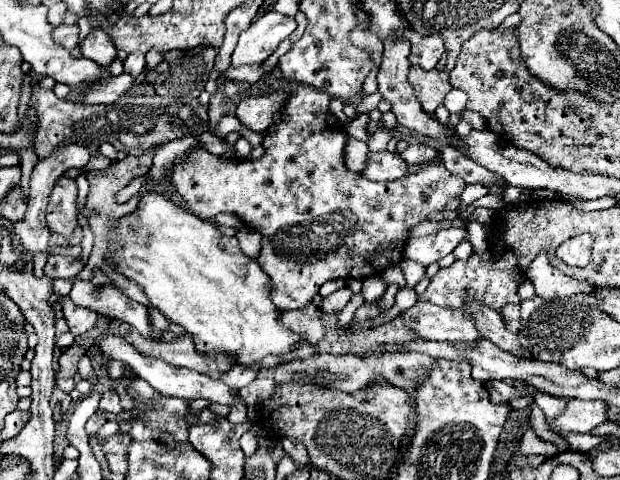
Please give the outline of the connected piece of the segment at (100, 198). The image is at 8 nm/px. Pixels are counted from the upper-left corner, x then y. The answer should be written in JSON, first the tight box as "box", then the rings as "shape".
{"box":[53,146,158,307],"shape":[[[152,146],[152,148],[146,150],[142,156],[128,156],[128,158],[124,158],[124,160],[112,162],[112,166],[108,166],[106,170],[98,170],[98,172],[92,170],[92,172],[88,172],[86,178],[88,178],[88,182],[90,182],[90,192],[88,192],[88,196],[86,196],[86,206],[88,206],[90,210],[98,212],[96,220],[88,220],[88,222],[90,222],[90,228],[92,228],[94,234],[94,246],[82,272],[73,279],[57,279],[53,281],[55,295],[59,297],[69,295],[74,282],[78,280],[89,280],[92,276],[93,270],[99,268],[112,278],[114,284],[124,292],[125,296],[128,296],[128,298],[148,307],[150,302],[145,296],[142,287],[135,282],[129,281],[124,276],[119,275],[115,270],[115,265],[112,262],[106,262],[104,256],[107,250],[113,249],[113,246],[108,244],[106,238],[110,233],[110,230],[113,229],[116,218],[122,218],[122,216],[134,212],[134,208],[130,208],[130,206],[120,206],[120,204],[116,204],[116,200],[114,200],[114,198],[116,198],[116,192],[120,192],[124,186],[128,186],[130,180],[134,180],[134,178],[138,178],[138,176],[144,176],[144,174],[150,170],[150,166],[152,166],[152,156],[154,156],[156,148],[158,148],[158,146]]]}

